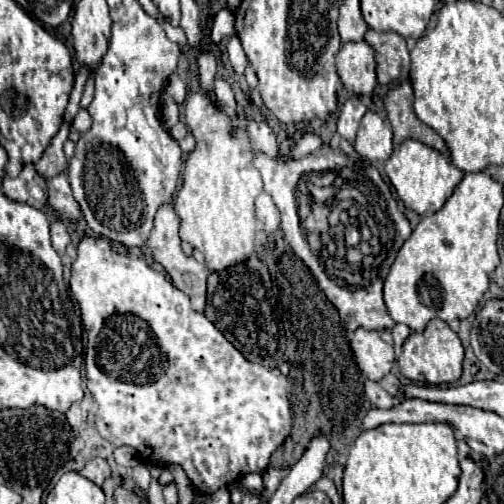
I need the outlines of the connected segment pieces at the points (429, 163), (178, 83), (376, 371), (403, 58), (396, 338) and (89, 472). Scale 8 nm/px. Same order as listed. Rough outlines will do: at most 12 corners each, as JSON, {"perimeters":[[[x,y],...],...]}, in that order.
{"perimeters":[[[407,140],[385,162],[403,204],[437,212],[463,178],[443,154]],[[171,74],[167,92],[177,104],[185,102],[187,84]],[[355,330],[351,348],[369,380],[395,364],[395,350],[377,330]],[[369,30],[377,80],[395,86],[409,74],[405,38]],[[405,324],[391,328],[393,344],[399,350],[405,338],[411,334]],[[93,458],[81,474],[97,486],[109,478],[111,470],[105,458]]]}

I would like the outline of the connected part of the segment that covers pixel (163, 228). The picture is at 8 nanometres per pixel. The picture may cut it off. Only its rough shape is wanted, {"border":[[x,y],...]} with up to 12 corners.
{"border":[[171,202],[155,214],[145,244],[173,284],[205,312],[205,264],[181,252],[179,216]]}

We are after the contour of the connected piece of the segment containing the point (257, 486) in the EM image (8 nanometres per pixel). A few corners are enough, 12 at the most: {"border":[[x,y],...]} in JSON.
{"border":[[249,474],[241,478],[243,490],[261,490],[261,474]]}

